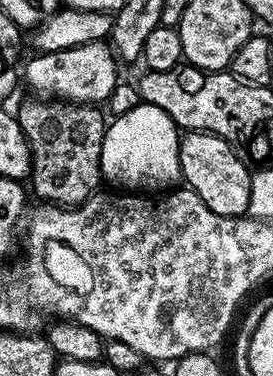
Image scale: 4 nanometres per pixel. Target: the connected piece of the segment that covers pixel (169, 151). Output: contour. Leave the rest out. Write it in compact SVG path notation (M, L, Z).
M140 102L129 113L110 120L103 133L101 145L102 178L112 188L127 193L163 193L180 186L181 157L179 156L180 128L161 109Z

